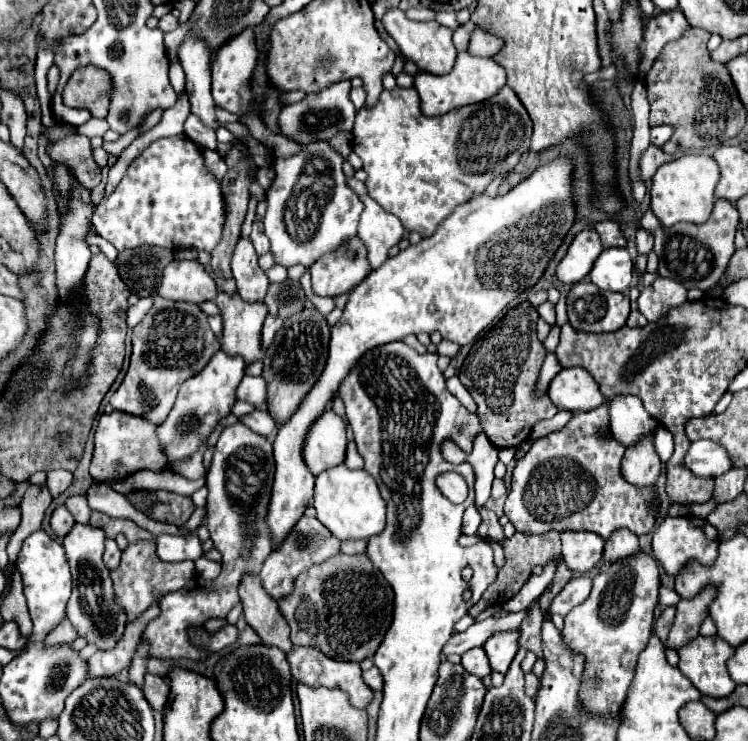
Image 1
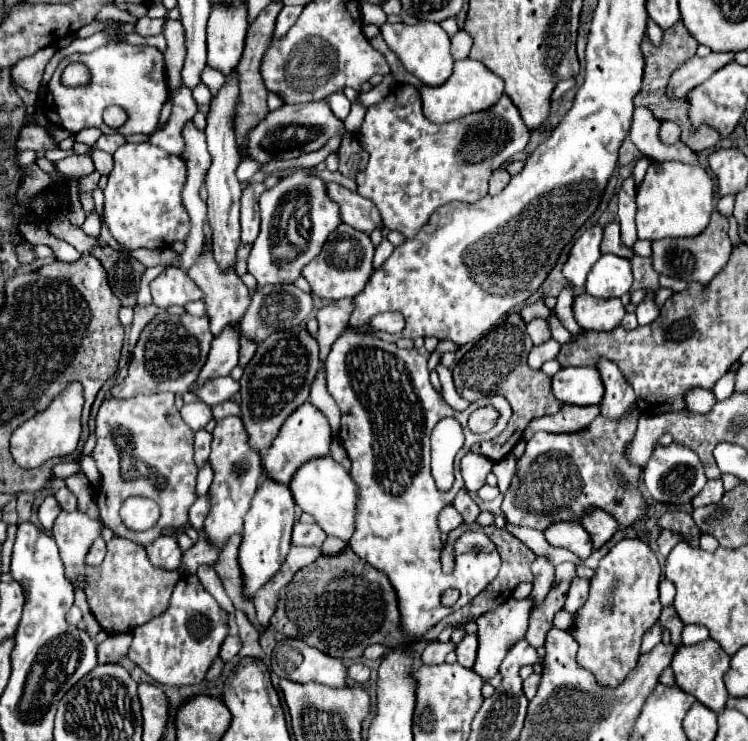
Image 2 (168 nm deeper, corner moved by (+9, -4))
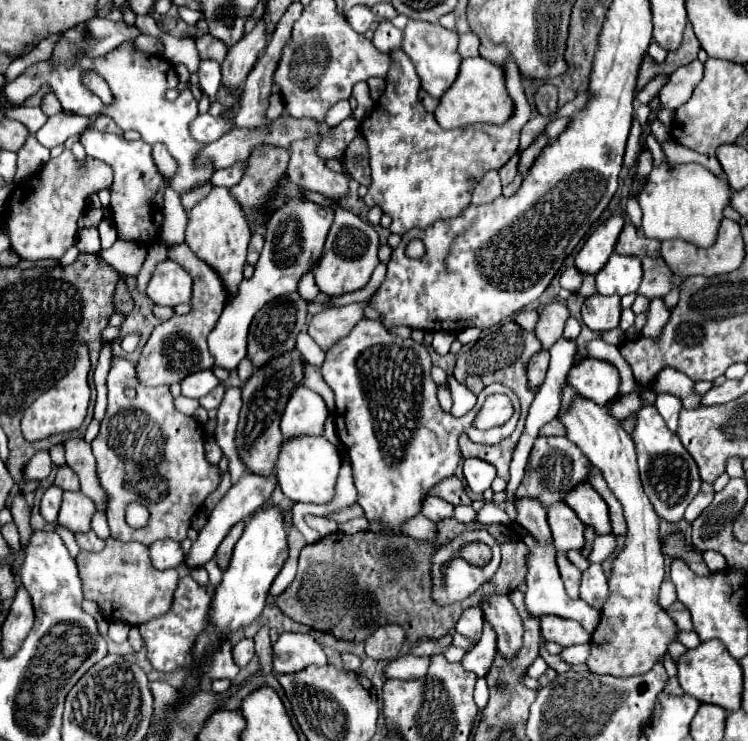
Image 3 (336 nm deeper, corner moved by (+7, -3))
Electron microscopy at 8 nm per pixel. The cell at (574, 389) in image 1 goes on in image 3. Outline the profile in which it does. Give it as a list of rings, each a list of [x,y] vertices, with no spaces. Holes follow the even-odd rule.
[[[583,359],[569,373],[569,385],[597,405],[607,405],[619,393],[619,371],[599,359]]]

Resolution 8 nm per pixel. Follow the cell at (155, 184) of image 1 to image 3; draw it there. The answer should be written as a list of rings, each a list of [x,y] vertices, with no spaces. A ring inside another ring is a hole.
[[[85,129],[79,137],[81,145],[85,147],[87,155],[93,159],[101,159],[107,165],[111,165],[115,173],[115,181],[111,187],[111,209],[115,217],[115,227],[119,235],[127,241],[135,243],[147,243],[151,239],[151,221],[155,223],[157,231],[161,229],[163,213],[161,213],[161,197],[165,191],[165,179],[157,171],[153,157],[151,157],[151,145],[143,141],[127,141],[119,135],[101,133],[97,129]]]

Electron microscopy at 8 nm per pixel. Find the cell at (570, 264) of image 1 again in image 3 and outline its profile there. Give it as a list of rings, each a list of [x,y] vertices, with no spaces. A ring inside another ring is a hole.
[[[613,215],[595,227],[595,231],[589,235],[579,255],[575,257],[575,265],[581,273],[595,275],[601,271],[601,267],[609,261],[615,249],[615,243],[623,225],[625,225],[625,219],[621,215]]]

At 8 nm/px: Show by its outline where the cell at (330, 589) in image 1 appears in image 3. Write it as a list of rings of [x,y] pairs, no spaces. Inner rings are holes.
[[[481,525],[481,529],[489,531],[495,541],[501,547],[501,565],[497,569],[497,573],[493,575],[491,581],[487,581],[485,585],[481,585],[471,597],[467,597],[465,601],[459,603],[451,603],[447,607],[439,605],[433,601],[431,597],[431,555],[417,555],[415,553],[415,561],[409,565],[409,569],[391,569],[387,565],[387,561],[383,559],[383,551],[385,547],[389,547],[389,543],[397,545],[397,543],[411,543],[415,539],[407,537],[407,535],[381,535],[381,533],[373,533],[373,531],[359,531],[355,535],[347,535],[347,533],[331,533],[331,537],[323,537],[317,543],[305,545],[301,555],[299,555],[299,569],[297,569],[297,577],[295,581],[279,595],[275,597],[277,607],[289,615],[291,619],[317,629],[317,631],[327,631],[333,633],[339,639],[345,641],[365,641],[373,629],[377,625],[385,625],[385,623],[397,623],[401,627],[405,627],[407,631],[407,639],[409,643],[417,643],[421,639],[425,639],[429,635],[429,639],[439,639],[447,633],[447,629],[451,629],[457,619],[461,617],[461,613],[471,607],[471,605],[479,605],[481,597],[487,595],[495,595],[495,593],[511,593],[515,591],[521,583],[525,583],[525,575],[527,575],[527,547],[521,541],[521,537],[515,533],[515,529],[505,527],[505,525]]]

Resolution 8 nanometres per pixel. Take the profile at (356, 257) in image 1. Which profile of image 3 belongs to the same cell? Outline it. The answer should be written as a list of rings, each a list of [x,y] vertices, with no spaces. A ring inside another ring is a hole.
[[[335,207],[335,221],[329,229],[323,257],[313,267],[313,275],[315,275],[319,289],[325,295],[333,297],[333,295],[351,293],[351,291],[365,287],[371,279],[373,269],[379,265],[377,249],[379,249],[377,231],[369,223],[365,223],[357,215],[353,215],[351,211],[347,211],[343,207]]]

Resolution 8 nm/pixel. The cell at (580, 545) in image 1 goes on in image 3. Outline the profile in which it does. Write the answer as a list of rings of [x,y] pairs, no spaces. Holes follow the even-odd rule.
[[[567,503],[551,505],[551,509],[547,509],[547,521],[553,533],[553,545],[557,551],[583,549],[585,525],[579,521],[575,511],[567,507]]]

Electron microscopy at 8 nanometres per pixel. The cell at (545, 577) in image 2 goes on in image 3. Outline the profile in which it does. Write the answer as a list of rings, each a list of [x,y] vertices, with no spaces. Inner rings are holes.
[[[517,499],[515,501],[517,509],[517,523],[525,527],[531,535],[537,537],[541,545],[551,543],[551,529],[547,525],[547,509],[539,505],[535,499]]]

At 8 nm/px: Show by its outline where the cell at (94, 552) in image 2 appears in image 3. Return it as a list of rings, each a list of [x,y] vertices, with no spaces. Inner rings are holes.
[[[95,531],[77,533],[75,539],[77,539],[77,545],[79,545],[81,549],[85,549],[85,551],[95,551],[95,553],[97,553],[97,551],[101,551],[101,549],[105,547],[105,541],[99,539],[99,537],[95,535]]]

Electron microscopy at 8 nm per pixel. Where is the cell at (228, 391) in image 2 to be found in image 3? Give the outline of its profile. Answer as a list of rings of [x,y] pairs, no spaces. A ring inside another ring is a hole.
[[[211,371],[191,373],[191,377],[187,377],[187,381],[181,381],[181,393],[185,397],[199,399],[199,397],[211,393],[217,385],[219,385],[219,379]]]

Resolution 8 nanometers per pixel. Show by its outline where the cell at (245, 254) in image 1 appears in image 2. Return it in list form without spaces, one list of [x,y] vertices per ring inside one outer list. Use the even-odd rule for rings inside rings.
[[[231,74],[227,84],[219,90],[219,94],[211,100],[211,112],[207,116],[207,146],[213,156],[213,164],[207,170],[207,208],[209,222],[213,228],[213,258],[217,258],[219,266],[235,266],[237,250],[241,244],[241,224],[239,224],[239,206],[241,206],[241,184],[235,176],[235,170],[241,162],[241,156],[235,146],[233,134],[233,108],[237,102],[237,76]]]

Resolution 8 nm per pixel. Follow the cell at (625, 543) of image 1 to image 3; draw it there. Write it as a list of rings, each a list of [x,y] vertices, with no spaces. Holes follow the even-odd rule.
[[[577,485],[567,497],[565,503],[579,515],[585,525],[595,527],[599,535],[611,533],[609,511],[601,495],[591,485]]]

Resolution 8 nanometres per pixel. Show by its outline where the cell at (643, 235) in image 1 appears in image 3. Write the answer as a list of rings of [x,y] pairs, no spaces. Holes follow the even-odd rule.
[[[647,135],[647,149],[653,153],[653,171],[647,177],[643,191],[639,193],[639,205],[643,211],[641,231],[649,239],[683,239],[697,247],[709,247],[715,243],[719,225],[723,221],[723,209],[729,205],[731,187],[725,179],[715,177],[699,163],[687,163],[669,167],[661,145],[653,135]]]

